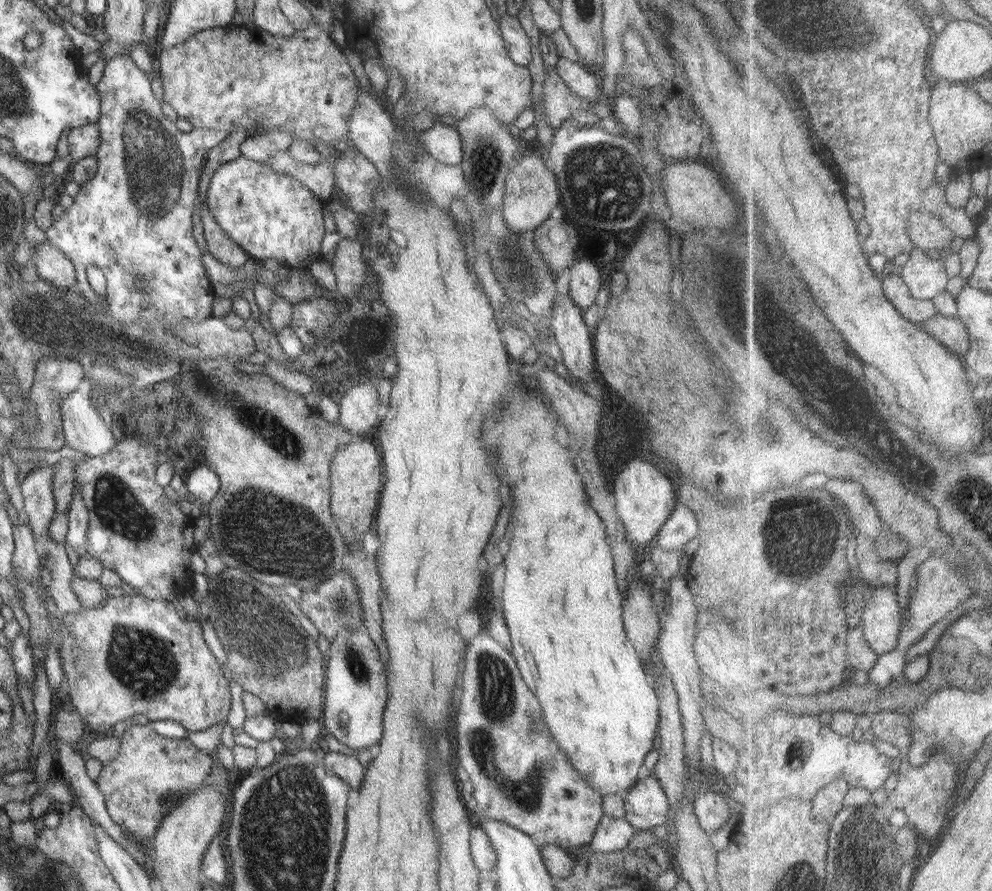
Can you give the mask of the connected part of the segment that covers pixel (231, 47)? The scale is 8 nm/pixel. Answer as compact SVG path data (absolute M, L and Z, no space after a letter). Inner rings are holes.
M318 21L314 22L306 28L306 30L296 31L292 37L281 37L271 35L264 30L258 29L255 25L250 28L210 28L196 34L193 34L188 40L177 44L172 48L162 49L160 57L160 74L158 79L163 82L163 102L168 102L170 106L177 112L177 118L189 120L192 123L194 129L200 128L213 128L220 132L227 132L228 135L232 134L238 128L246 130L247 134L266 134L274 128L281 128L281 130L290 130L295 134L292 138L292 142L305 141L310 146L315 146L315 140L321 140L321 144L324 142L330 144L332 148L350 144L349 140L349 116L353 112L356 106L356 99L358 99L358 81L352 71L352 67L348 63L348 59L341 49L333 40L332 37L324 32L323 28L320 28Z

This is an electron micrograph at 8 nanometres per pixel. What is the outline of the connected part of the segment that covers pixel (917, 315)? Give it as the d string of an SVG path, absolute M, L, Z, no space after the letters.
M892 273L883 278L886 294L908 320L921 324L940 314L935 299L922 300L915 297L902 274Z

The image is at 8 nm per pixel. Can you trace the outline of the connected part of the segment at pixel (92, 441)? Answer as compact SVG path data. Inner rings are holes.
M74 391L60 400L66 445L86 457L104 456L118 444L88 392Z

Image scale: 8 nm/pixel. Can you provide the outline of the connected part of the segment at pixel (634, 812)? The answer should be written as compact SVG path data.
M655 776L640 779L624 793L625 819L636 830L665 824L669 815L669 802Z

